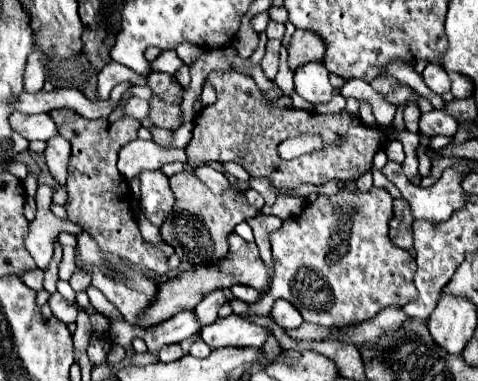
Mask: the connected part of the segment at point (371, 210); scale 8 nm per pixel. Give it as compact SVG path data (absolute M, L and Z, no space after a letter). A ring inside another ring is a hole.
M353 186L339 188L333 196L319 196L315 202L307 204L299 216L291 216L283 220L281 228L269 234L269 244L273 252L275 278L271 282L269 292L255 302L251 314L269 316L271 306L277 298L291 302L303 316L305 322L313 322L319 326L337 326L351 322L363 322L375 316L385 306L403 306L415 300L415 284L413 276L417 270L415 258L395 246L389 238L389 220L391 220L391 194L385 188L371 188L367 192L359 192Z

